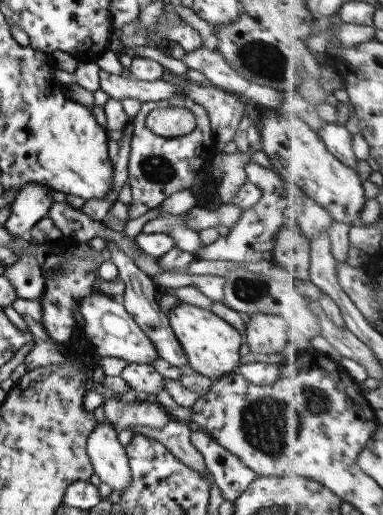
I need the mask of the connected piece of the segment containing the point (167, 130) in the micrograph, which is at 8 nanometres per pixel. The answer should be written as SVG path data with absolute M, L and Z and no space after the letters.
M172 106L150 111L145 125L161 138L182 138L196 129L197 120L190 109Z

